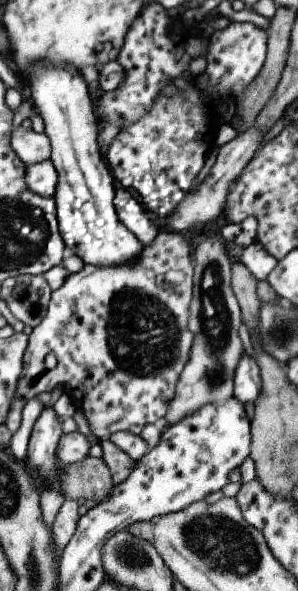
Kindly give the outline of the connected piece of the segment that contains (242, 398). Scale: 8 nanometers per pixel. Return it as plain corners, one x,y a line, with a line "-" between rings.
245,352
239,356
239,362
233,372
233,398
239,404
254,404
259,398
261,379
256,360
250,358

